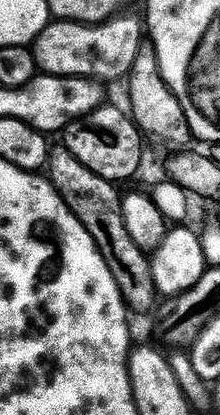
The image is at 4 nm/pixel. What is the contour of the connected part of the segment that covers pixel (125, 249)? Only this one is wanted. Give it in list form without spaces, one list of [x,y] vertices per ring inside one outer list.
[[[64,147],[51,152],[48,179],[76,219],[84,223],[88,235],[92,235],[100,255],[104,255],[104,263],[108,263],[108,271],[112,271],[112,279],[116,279],[116,287],[120,287],[127,310],[131,314],[150,313],[159,304],[160,294],[152,279],[150,257],[132,243],[132,235],[128,235],[128,227],[124,227],[120,193],[114,190],[117,189],[115,182],[100,179],[100,175],[88,171],[88,167],[84,167],[84,163],[76,160]]]

